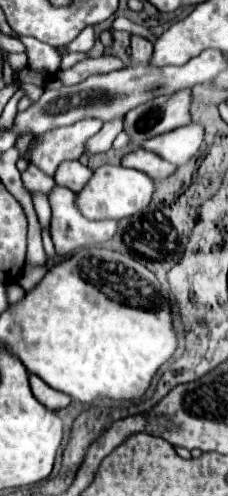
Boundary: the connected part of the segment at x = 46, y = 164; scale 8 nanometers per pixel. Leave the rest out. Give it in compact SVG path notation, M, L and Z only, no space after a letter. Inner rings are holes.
M84 118L70 126L60 126L38 136L36 146L30 154L30 164L38 166L44 174L54 176L60 162L78 160L84 152L84 142L102 128L102 122Z

